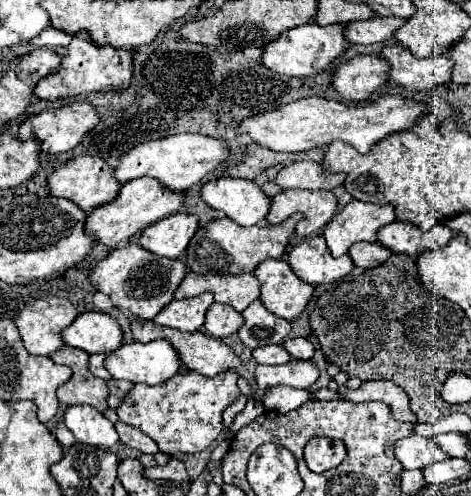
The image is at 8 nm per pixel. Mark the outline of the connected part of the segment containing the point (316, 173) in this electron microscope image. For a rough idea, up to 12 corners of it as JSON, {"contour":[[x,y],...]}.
{"contour":[[313,160],[287,164],[279,188],[333,190],[345,174],[329,174]]}

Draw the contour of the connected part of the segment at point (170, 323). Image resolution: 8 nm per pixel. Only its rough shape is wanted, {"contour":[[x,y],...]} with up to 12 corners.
{"contour":[[209,292],[173,300],[153,318],[159,326],[197,332],[213,304]]}

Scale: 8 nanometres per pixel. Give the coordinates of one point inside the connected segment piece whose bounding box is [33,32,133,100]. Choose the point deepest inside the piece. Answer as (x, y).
(86, 67)

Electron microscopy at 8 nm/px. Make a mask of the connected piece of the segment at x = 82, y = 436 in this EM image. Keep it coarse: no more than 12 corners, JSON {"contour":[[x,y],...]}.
{"contour":[[69,406],[63,422],[83,444],[111,448],[113,424],[93,406]]}

